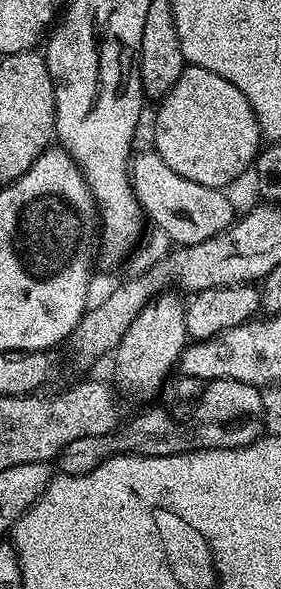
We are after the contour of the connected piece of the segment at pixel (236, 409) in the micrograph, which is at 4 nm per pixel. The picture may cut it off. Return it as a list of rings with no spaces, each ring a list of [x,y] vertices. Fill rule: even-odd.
[[[215,378],[204,383],[203,389],[200,391],[199,399],[201,403],[194,405],[190,412],[190,416],[185,421],[169,420],[162,434],[157,434],[157,422],[153,418],[144,418],[143,415],[137,414],[129,423],[118,425],[117,429],[111,434],[103,436],[79,436],[79,440],[71,440],[71,444],[67,444],[67,448],[63,448],[63,452],[59,452],[59,456],[55,459],[55,466],[62,474],[70,474],[71,476],[79,476],[91,472],[99,464],[103,464],[114,454],[143,454],[150,458],[155,456],[175,456],[176,454],[186,454],[187,452],[195,452],[196,450],[234,450],[235,448],[243,448],[250,446],[262,437],[264,427],[264,408],[261,399],[261,390],[255,386],[248,386],[239,380],[231,380],[230,378]]]

